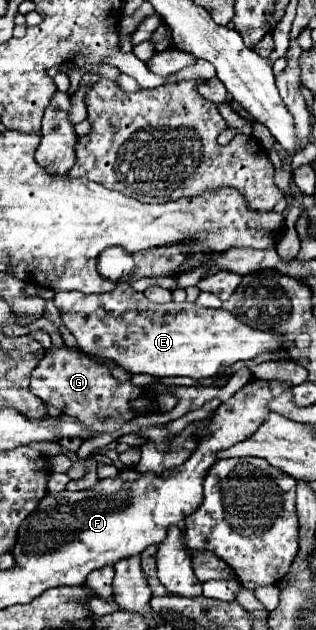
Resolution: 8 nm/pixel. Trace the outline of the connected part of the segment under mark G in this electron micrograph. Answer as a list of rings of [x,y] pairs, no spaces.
[[[52,346],[42,364],[32,372],[30,390],[36,394],[44,404],[52,404],[62,410],[66,416],[72,416],[86,426],[96,430],[96,433],[117,431],[121,424],[134,418],[132,410],[128,408],[128,400],[144,396],[144,390],[134,386],[132,382],[116,382],[106,366],[92,364],[92,360],[78,350],[68,346]]]

